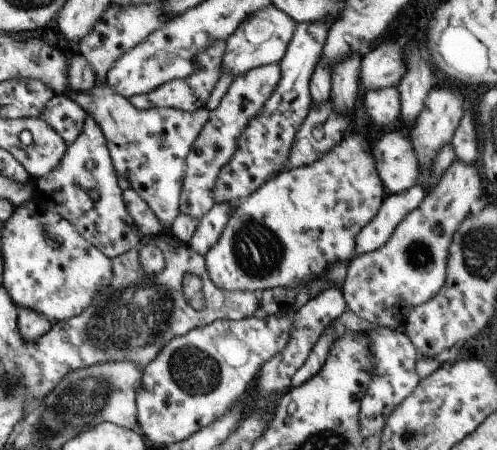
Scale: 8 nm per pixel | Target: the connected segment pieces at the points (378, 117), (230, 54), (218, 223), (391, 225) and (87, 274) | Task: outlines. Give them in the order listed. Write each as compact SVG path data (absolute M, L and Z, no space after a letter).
M397 87L368 90L364 96L364 110L370 118L370 124L376 124L385 131L394 128L401 117L401 100Z
M268 6L266 10L253 13L240 24L239 28L236 28L232 37L226 40L220 68L232 74L235 79L249 70L273 63L279 64L293 38L295 24L288 14L280 12L276 6Z
M240 201L216 203L198 222L194 236L187 242L188 248L200 252L202 256L218 242L222 230Z
M417 182L414 188L402 194L387 194L378 214L356 236L356 256L374 252L384 246L396 226L424 200L425 193L422 185Z
M34 198L16 207L2 232L2 286L18 309L34 310L58 323L80 315L101 289L109 286L111 260L86 241L70 222Z

